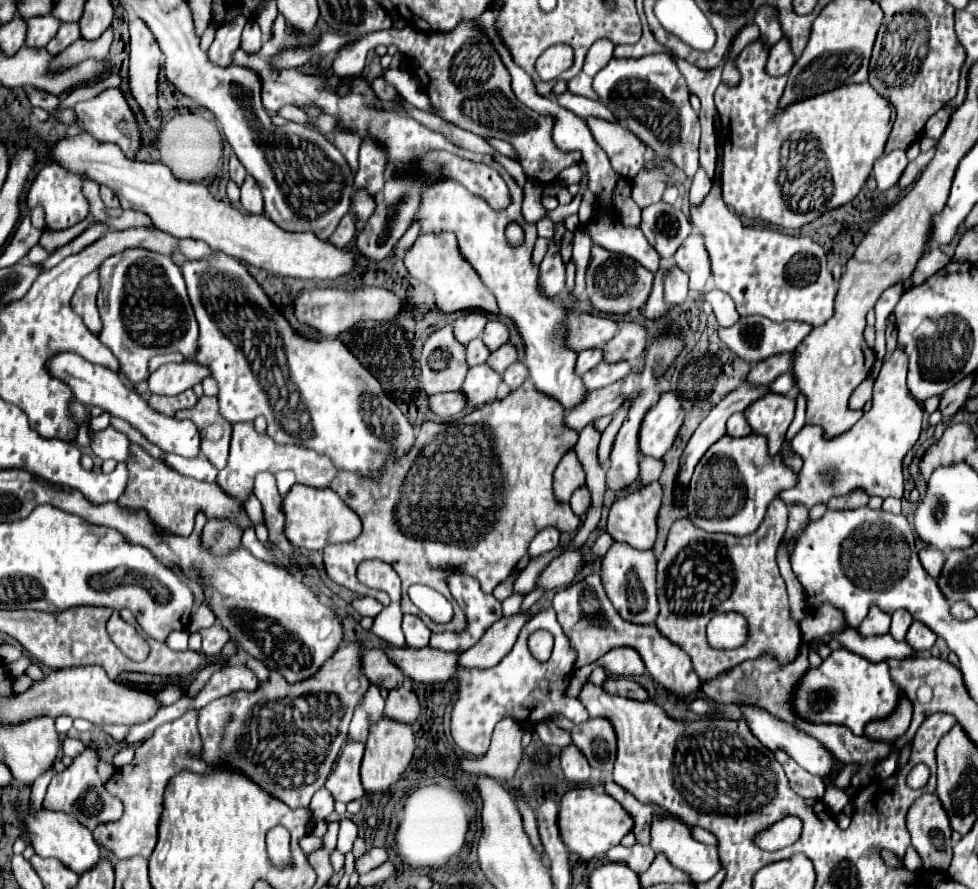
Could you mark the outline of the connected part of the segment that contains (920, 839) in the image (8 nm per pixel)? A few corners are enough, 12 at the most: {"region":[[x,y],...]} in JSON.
{"region":[[936,794],[906,814],[912,846],[928,870],[948,870],[950,820]]}

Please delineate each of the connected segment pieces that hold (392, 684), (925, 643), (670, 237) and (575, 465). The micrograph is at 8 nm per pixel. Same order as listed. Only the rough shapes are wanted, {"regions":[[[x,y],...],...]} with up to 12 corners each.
{"regions":[[[366,650],[364,674],[372,684],[398,688],[404,674],[386,652]],[[914,620],[908,630],[912,648],[930,650],[936,634]],[[658,202],[642,210],[640,230],[662,258],[692,232],[682,210]],[[570,450],[554,472],[554,494],[570,500],[586,472]]]}

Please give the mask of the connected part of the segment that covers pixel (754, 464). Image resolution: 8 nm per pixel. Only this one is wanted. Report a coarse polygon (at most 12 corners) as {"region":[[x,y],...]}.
{"region":[[764,436],[714,442],[688,486],[706,532],[752,534],[798,472]]}

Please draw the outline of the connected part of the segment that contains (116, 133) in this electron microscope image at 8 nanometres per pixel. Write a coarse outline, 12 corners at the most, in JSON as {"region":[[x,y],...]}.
{"region":[[120,88],[74,106],[84,130],[134,158],[138,120]]}

